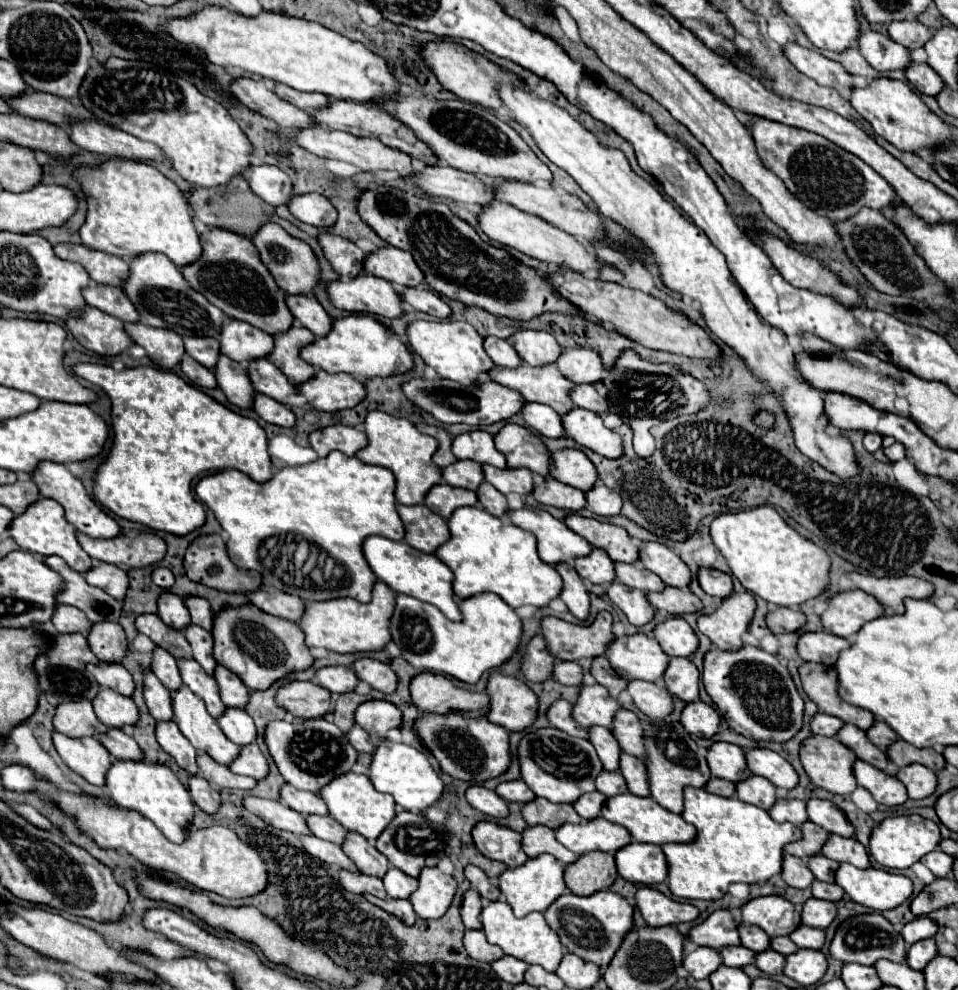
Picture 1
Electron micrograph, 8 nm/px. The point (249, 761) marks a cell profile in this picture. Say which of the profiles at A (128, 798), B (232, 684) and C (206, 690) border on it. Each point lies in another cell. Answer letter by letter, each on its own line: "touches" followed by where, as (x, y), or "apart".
A: apart
B: apart
C: apart

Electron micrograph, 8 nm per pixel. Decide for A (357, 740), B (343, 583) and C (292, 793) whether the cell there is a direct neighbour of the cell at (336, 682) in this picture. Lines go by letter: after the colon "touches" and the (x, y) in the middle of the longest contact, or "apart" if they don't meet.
A: apart
B: apart
C: apart

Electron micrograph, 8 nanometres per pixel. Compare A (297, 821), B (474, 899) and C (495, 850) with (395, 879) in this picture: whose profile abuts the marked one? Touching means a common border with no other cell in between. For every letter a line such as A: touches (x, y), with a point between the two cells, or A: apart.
A: apart
B: apart
C: apart

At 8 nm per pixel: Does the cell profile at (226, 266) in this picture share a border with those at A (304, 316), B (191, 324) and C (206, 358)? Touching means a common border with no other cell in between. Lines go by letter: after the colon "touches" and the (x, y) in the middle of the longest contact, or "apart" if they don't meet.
A: touches (288, 308)
B: touches (202, 294)
C: apart

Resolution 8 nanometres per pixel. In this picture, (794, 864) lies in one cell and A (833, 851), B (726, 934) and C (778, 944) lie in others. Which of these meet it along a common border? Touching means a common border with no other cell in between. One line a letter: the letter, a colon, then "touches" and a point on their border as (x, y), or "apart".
A: apart
B: apart
C: apart

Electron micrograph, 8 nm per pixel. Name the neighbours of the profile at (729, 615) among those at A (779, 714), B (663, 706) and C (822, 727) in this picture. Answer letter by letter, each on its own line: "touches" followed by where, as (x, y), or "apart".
A: touches (727, 649)
B: apart
C: apart

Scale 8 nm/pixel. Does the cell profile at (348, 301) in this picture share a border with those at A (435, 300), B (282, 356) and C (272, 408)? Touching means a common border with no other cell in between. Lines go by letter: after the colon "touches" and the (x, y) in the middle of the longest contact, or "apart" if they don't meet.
A: touches (400, 298)
B: apart
C: apart

